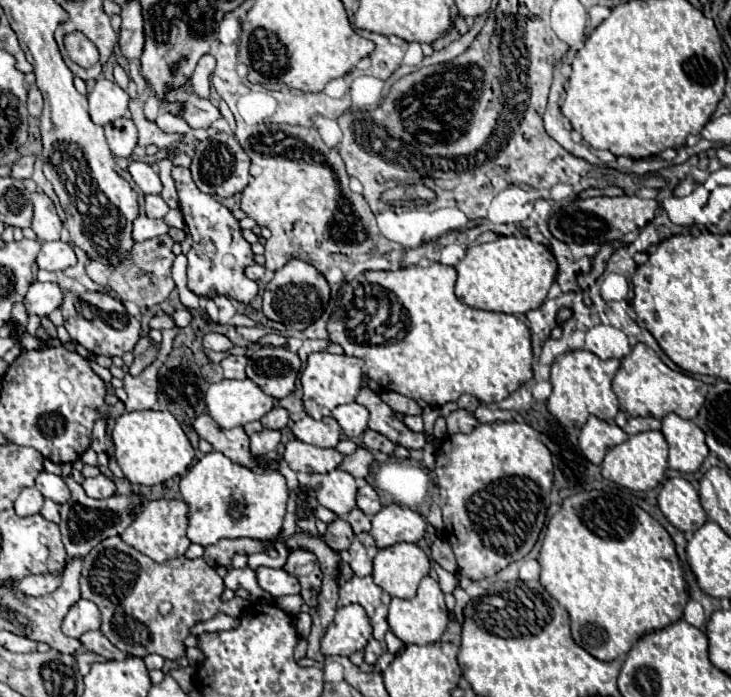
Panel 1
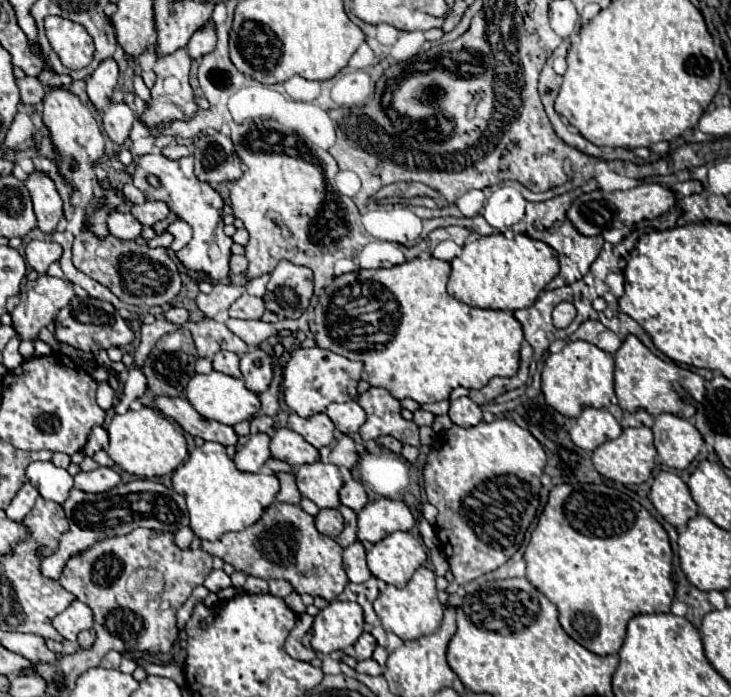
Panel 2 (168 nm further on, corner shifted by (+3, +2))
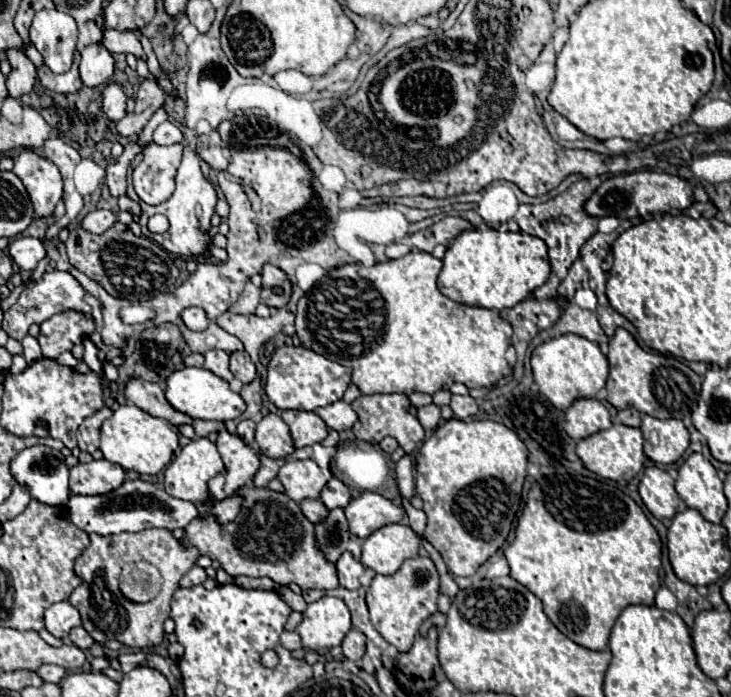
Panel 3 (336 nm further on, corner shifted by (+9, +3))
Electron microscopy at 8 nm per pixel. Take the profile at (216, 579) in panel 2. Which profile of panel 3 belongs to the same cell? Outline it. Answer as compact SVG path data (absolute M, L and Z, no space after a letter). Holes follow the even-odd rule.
M192 567L192 571L188 571L188 573L184 575L184 579L180 581L180 585L182 585L182 587L202 585L206 579L208 579L208 575L206 575L206 571L204 571L202 567Z

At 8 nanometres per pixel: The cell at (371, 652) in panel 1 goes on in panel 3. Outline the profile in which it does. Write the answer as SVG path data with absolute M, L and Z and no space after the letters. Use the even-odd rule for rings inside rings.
M352 629L352 631L344 637L344 641L342 641L344 657L350 659L350 661L356 661L356 663L358 663L358 661L364 657L364 653L366 653L364 641L366 641L364 633L358 631L358 629Z

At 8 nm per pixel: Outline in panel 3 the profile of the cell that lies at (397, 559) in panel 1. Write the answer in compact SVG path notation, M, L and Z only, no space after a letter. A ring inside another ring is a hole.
M392 523L364 539L360 561L380 575L394 575L406 559L418 555L418 547L420 539L408 525Z

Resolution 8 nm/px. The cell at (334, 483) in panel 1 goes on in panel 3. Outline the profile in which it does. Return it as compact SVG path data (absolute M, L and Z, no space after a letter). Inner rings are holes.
M288 461L280 471L278 479L286 489L286 495L296 503L304 499L320 499L320 491L328 483L328 475L312 461Z

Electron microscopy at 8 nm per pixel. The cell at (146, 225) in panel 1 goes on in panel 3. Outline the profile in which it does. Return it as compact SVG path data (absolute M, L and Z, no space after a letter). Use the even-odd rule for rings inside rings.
M96 209L96 211L92 211L92 213L88 213L84 219L82 219L82 229L86 229L86 231L90 231L90 233L104 233L104 231L108 231L114 223L118 221L118 217L112 213L112 211L108 211L108 209Z

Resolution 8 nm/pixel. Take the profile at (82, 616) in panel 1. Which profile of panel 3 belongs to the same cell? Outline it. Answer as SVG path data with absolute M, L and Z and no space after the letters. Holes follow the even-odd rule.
M60 601L54 603L52 607L46 609L44 613L44 621L46 621L46 629L58 637L58 639L68 639L68 633L72 627L78 627L82 623L78 609L70 603L70 601Z

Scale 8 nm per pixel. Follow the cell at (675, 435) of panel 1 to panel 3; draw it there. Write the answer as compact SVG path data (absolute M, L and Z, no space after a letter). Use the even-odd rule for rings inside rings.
M642 415L642 433L649 437L651 432L658 431L660 443L652 445L647 440L644 442L643 451L654 463L670 465L676 463L684 451L690 447L690 433L678 419L654 419L650 415Z

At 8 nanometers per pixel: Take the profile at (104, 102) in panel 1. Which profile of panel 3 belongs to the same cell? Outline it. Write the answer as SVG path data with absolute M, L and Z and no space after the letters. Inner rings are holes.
M88 45L80 55L80 77L86 87L102 87L112 79L114 59L104 45Z

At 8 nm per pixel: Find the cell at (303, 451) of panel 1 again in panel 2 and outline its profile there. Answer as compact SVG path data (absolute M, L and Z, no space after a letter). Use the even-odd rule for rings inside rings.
M274 428L270 432L270 452L274 458L288 462L290 466L312 464L320 458L318 450L290 428Z

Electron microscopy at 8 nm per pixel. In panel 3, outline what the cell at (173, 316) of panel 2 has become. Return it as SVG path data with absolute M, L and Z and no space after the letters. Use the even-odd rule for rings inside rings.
M188 307L182 311L182 321L188 329L194 329L194 331L202 331L208 327L208 319L206 319L206 313L198 307Z

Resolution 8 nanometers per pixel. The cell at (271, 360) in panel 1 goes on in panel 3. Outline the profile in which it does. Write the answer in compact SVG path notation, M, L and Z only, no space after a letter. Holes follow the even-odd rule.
M234 351L230 355L230 371L236 379L240 379L244 385L252 383L256 379L256 367L246 351Z

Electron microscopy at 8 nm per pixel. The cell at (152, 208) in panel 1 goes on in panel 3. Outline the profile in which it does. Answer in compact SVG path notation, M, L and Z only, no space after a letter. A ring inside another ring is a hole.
M128 143L124 147L124 153L116 159L116 163L106 167L106 185L110 187L110 193L114 197L126 195L126 169L128 169L130 161L134 159L134 155L140 151L142 149L136 143Z

